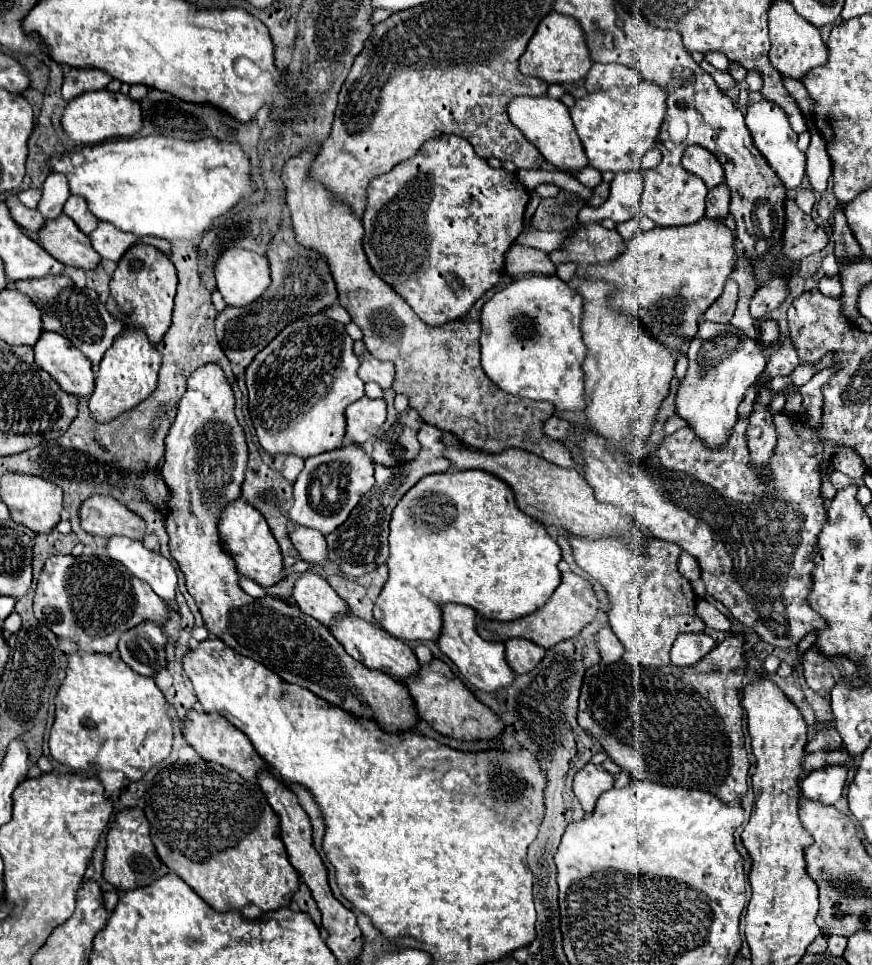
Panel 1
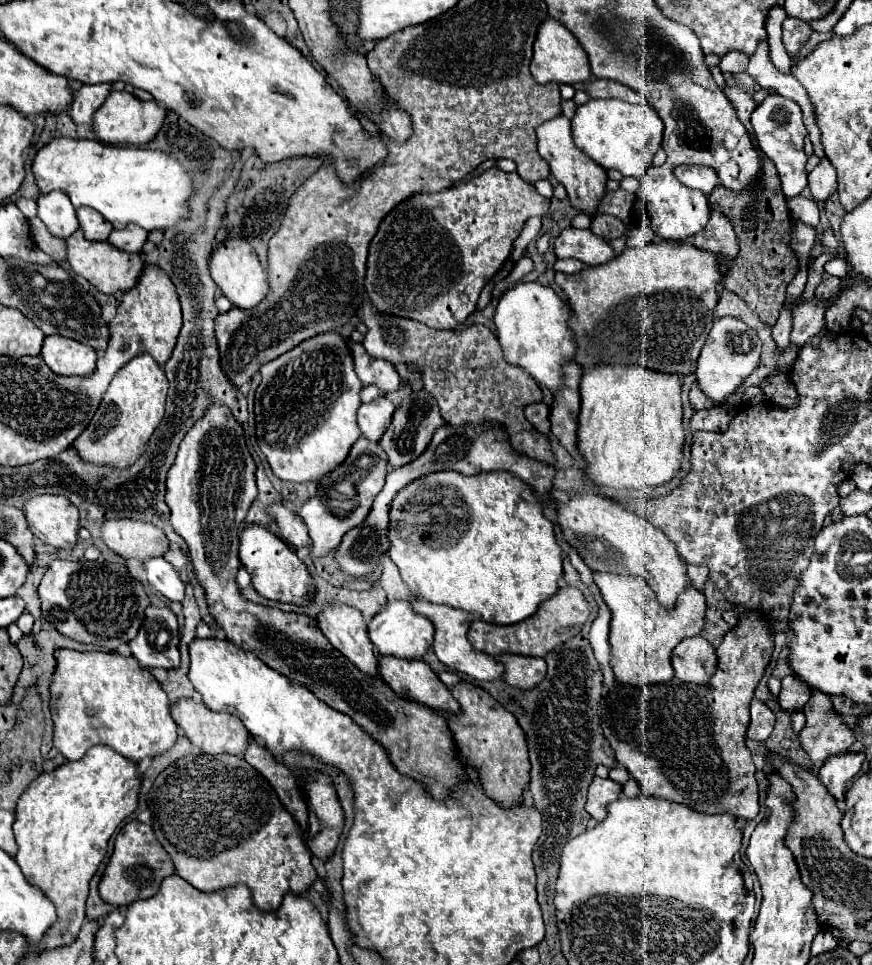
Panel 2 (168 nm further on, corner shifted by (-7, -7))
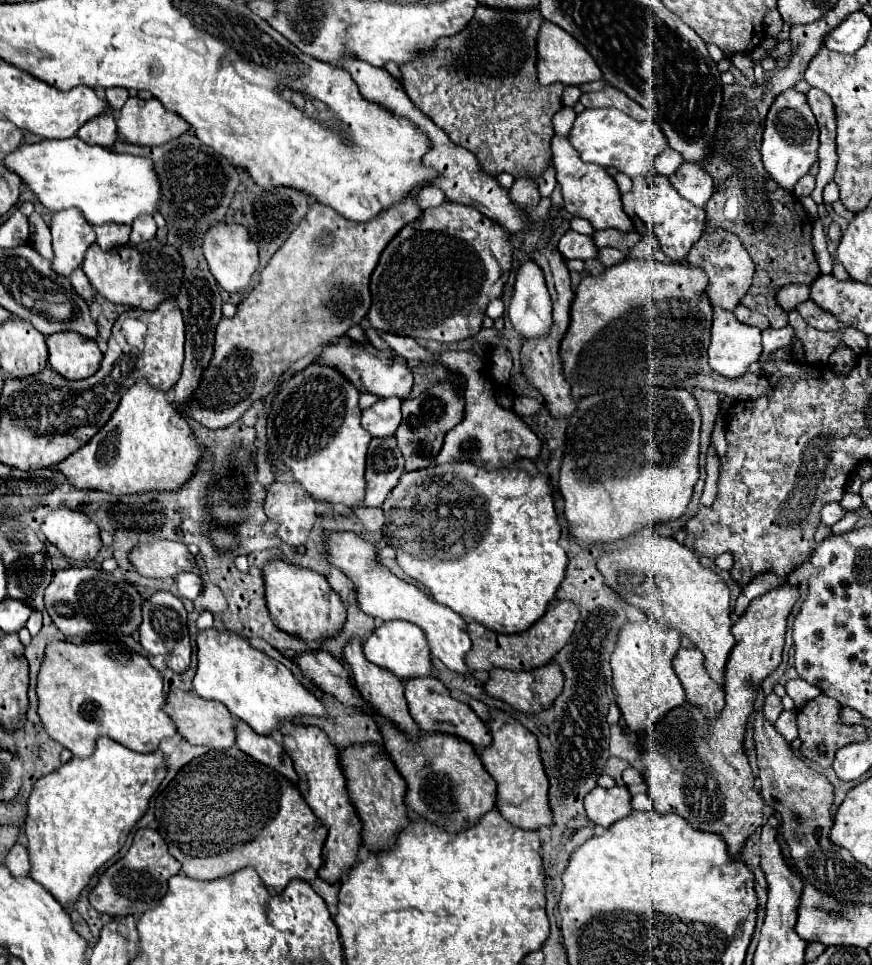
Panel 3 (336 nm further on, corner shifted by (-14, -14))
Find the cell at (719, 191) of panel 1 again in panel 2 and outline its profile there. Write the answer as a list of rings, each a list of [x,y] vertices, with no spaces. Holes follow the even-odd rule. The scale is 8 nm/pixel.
[[[711,212],[711,220],[699,234],[693,236],[693,244],[701,250],[711,250],[711,252],[723,254],[725,256],[725,272],[727,272],[727,262],[733,260],[739,252],[733,226],[731,226],[729,218],[721,212]]]

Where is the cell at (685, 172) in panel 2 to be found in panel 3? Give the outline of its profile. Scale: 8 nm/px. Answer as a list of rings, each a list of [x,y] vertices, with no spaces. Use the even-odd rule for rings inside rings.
[[[682,163],[678,171],[668,179],[674,189],[696,207],[704,207],[714,191],[712,177],[696,163]]]

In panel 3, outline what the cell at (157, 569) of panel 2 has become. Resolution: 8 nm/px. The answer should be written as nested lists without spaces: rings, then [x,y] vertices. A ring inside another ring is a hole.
[[[182,573],[176,577],[176,583],[178,583],[180,597],[186,597],[190,601],[194,601],[200,595],[200,591],[204,589],[204,581],[196,573]]]

